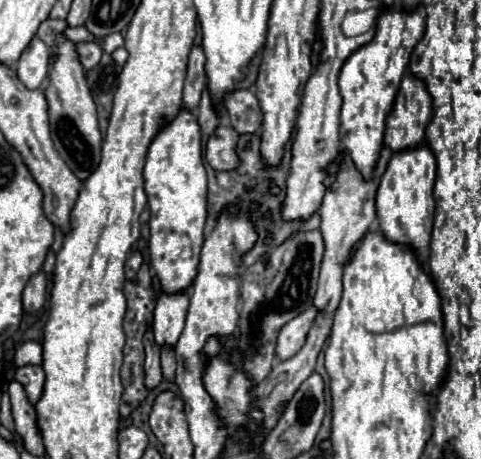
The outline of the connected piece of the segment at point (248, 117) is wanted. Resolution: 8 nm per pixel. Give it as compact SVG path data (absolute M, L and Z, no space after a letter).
M240 89L240 91L226 95L224 105L226 105L226 111L228 111L230 123L238 133L252 135L252 133L260 131L262 111L260 111L258 99L254 97L252 91Z

